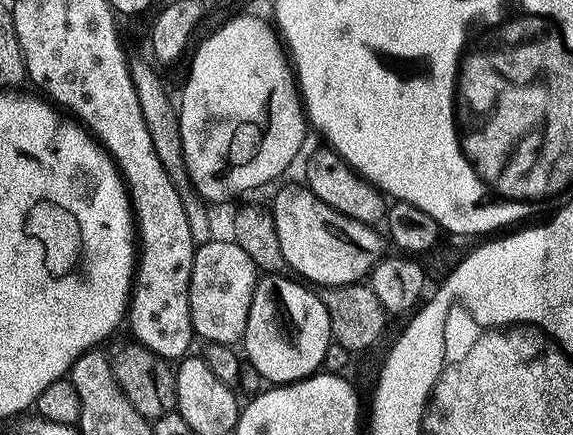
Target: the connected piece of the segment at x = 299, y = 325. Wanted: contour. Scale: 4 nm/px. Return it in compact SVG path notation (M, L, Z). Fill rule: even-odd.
M263 274L257 280L242 338L242 351L249 366L272 385L288 384L313 375L321 368L326 347L332 343L329 312L323 298L299 280L289 278Z

